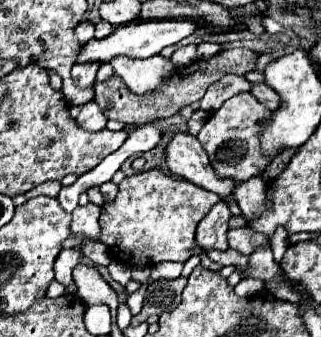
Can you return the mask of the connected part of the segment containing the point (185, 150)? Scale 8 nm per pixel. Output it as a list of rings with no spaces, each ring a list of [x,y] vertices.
[[[174,133],[174,137],[164,149],[164,165],[172,175],[186,179],[212,193],[218,193],[222,199],[230,197],[232,189],[236,187],[234,181],[216,177],[208,161],[208,153],[190,133]]]

